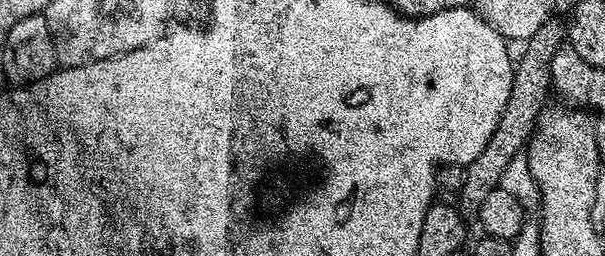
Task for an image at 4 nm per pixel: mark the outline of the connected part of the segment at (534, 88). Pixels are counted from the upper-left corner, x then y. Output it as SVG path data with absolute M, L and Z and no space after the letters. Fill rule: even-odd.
M552 16L548 22L541 24L537 32L533 32L531 38L526 39L523 55L518 55L515 66L515 83L509 96L509 104L505 112L501 114L501 120L489 144L485 146L485 152L477 156L462 171L463 187L459 190L459 202L457 206L464 215L478 215L481 204L489 192L500 189L505 168L509 168L509 160L513 156L524 153L525 147L531 141L531 135L535 133L536 126L539 125L539 118L545 112L548 105L547 97L553 94L553 83L551 81L551 65L559 51L564 49L565 39L569 30L566 25L558 22L558 17ZM544 105L544 106L543 106Z

